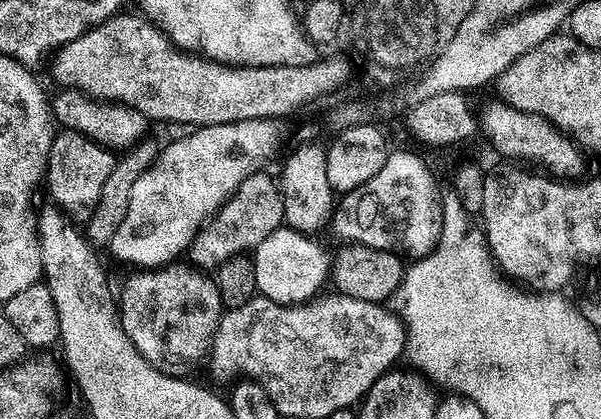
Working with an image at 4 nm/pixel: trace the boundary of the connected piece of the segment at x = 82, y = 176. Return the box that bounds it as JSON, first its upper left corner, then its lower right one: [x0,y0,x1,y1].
[44,129,115,223]

